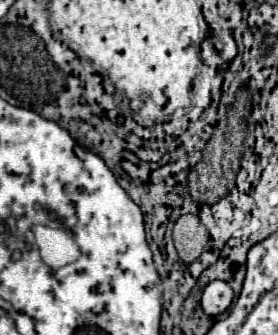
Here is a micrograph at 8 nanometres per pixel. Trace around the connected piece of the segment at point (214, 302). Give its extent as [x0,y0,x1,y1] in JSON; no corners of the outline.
[202,281,232,317]

